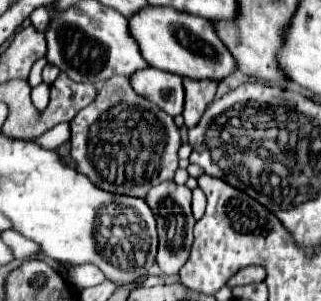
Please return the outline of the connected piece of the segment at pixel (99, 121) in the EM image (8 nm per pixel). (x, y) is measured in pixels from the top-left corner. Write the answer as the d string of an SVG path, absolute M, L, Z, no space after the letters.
M127 77L107 79L103 87L97 91L95 101L91 101L87 107L83 107L77 113L75 123L77 123L77 133L71 135L71 165L77 173L87 175L95 187L109 193L145 197L151 185L159 185L167 179L173 179L173 173L177 169L177 149L181 147L179 127L175 127L173 117L163 113L163 109L139 97L131 89Z

